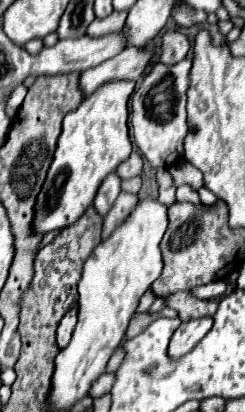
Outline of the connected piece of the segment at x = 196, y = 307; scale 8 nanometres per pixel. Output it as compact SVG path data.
M190 292L168 294L166 296L166 306L174 308L180 314L182 322L202 318L202 316L214 316L214 312L218 310L216 300L200 300L200 298L192 296Z

